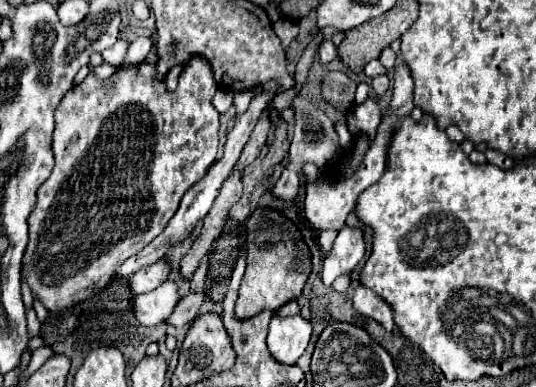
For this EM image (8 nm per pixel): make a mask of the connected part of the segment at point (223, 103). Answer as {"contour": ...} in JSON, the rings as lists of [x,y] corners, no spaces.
{"contour":[[[218,90],[216,96],[212,98],[212,104],[216,106],[216,110],[220,114],[224,114],[232,106],[232,98],[234,98],[234,94],[228,94],[228,90]]]}

